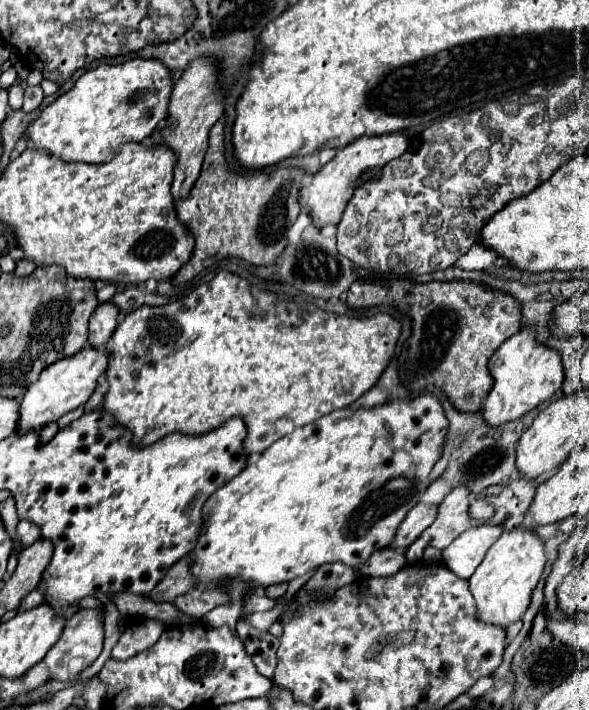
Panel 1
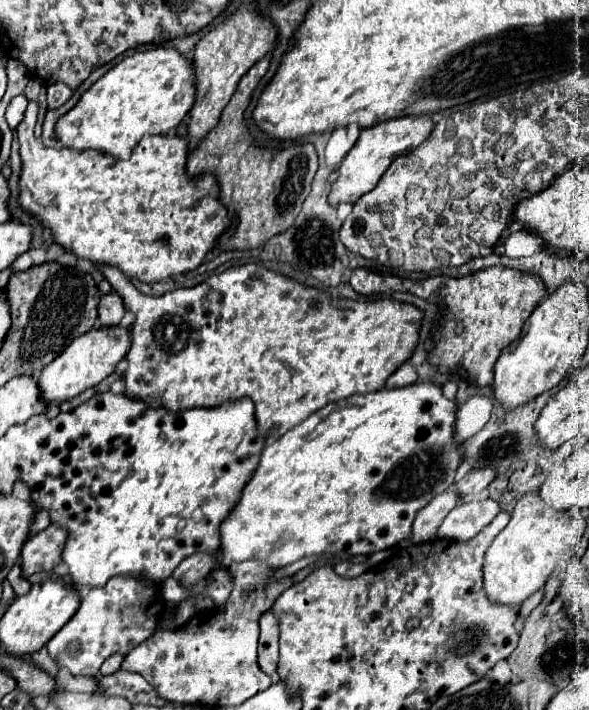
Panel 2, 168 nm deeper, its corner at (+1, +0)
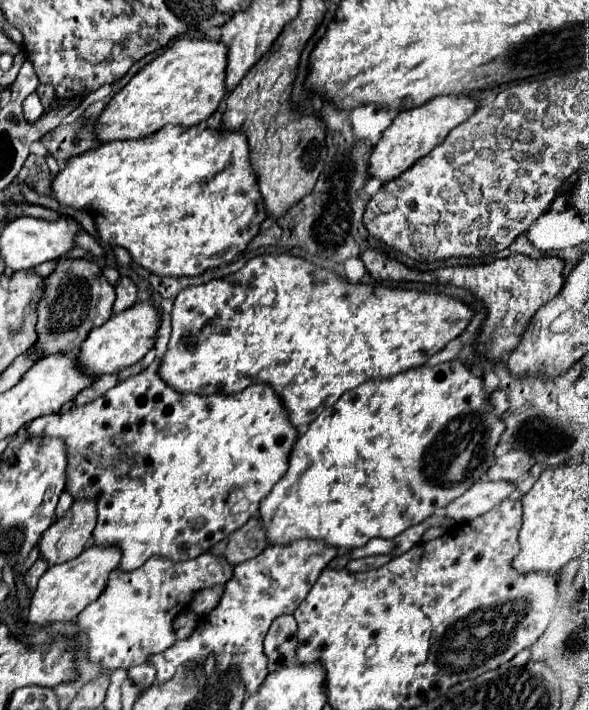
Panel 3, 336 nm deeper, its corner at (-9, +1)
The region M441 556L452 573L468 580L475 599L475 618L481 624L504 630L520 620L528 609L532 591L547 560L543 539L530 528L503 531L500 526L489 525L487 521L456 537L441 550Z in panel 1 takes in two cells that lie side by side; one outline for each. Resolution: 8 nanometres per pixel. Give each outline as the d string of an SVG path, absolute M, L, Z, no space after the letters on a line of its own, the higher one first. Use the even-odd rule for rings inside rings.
M484 521L481 526L464 531L446 549L441 550L442 562L457 577L468 580L502 533L500 526Z
M526 527L503 531L468 579L470 593L475 599L475 618L481 624L504 630L520 620L531 603L532 591L544 571L546 560L543 539L533 530Z

